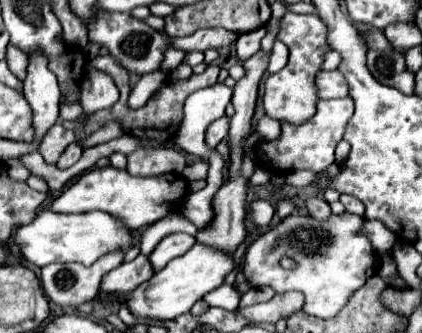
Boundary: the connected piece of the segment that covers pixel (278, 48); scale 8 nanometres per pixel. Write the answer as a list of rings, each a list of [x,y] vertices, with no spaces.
[[[276,38],[276,40],[274,40],[274,48],[272,48],[272,54],[270,54],[268,72],[270,72],[270,74],[274,74],[274,72],[282,70],[282,68],[286,66],[286,62],[288,62],[288,54],[290,54],[288,46],[286,46],[286,44],[282,44],[282,42]]]

